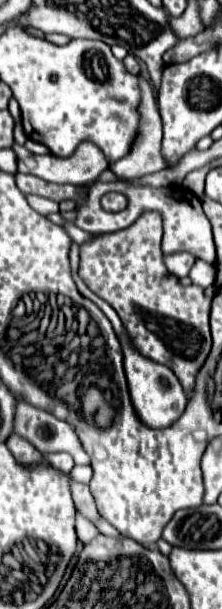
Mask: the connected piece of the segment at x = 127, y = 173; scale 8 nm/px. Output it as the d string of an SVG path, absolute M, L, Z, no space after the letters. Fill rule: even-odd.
M141 73L137 77L141 89L141 131L137 134L131 153L109 167L123 179L137 179L165 169L165 159L161 155L161 115L149 83Z

